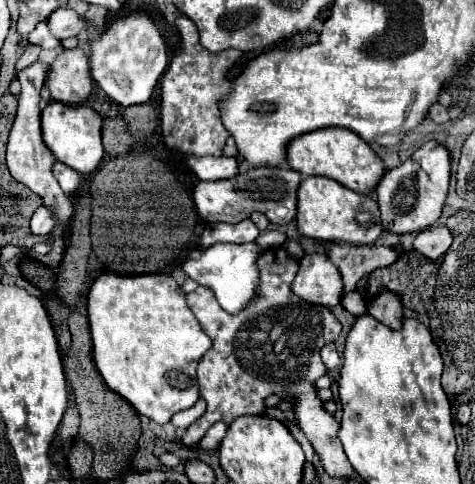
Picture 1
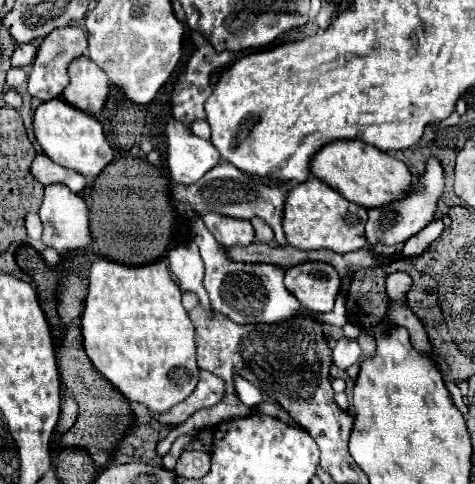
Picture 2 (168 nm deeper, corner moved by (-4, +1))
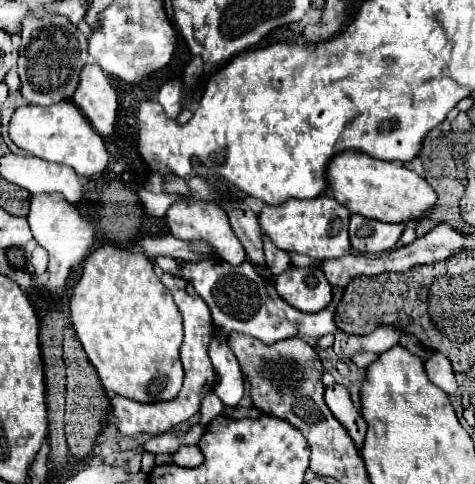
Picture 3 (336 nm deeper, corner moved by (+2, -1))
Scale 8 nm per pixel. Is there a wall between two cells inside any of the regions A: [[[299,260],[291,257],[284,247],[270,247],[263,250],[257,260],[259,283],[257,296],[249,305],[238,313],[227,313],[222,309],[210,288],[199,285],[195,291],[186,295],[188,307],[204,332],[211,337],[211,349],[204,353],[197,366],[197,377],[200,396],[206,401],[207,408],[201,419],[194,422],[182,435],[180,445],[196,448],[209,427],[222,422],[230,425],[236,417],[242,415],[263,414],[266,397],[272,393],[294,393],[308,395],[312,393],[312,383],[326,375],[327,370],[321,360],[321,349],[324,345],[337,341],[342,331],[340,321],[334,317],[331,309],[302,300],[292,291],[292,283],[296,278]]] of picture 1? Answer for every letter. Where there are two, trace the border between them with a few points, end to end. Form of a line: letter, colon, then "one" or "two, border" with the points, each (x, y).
A: one

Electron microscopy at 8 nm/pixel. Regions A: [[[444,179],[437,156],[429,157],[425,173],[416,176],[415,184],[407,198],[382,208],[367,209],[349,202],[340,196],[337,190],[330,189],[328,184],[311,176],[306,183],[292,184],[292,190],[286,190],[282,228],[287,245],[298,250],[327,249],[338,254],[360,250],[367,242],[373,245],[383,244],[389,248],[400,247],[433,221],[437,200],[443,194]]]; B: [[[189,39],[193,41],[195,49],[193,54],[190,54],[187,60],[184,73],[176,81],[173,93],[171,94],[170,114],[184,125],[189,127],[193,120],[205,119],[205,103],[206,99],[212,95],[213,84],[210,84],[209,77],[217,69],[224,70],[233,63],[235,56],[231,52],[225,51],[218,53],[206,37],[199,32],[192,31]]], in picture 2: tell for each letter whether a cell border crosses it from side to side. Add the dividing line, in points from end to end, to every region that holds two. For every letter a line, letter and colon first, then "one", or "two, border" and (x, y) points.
A: two, border (367, 209), (364, 225), (364, 234), (367, 241)
B: one

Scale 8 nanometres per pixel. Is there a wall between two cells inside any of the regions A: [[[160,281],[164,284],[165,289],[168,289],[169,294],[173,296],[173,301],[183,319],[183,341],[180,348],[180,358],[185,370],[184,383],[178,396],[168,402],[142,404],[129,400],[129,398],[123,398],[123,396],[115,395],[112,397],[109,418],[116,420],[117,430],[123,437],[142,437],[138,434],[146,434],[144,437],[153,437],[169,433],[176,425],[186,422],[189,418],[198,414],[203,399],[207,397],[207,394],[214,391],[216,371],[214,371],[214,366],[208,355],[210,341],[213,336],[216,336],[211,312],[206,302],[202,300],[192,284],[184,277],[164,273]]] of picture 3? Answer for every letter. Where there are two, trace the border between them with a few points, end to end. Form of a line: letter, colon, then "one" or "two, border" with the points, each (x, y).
A: one

